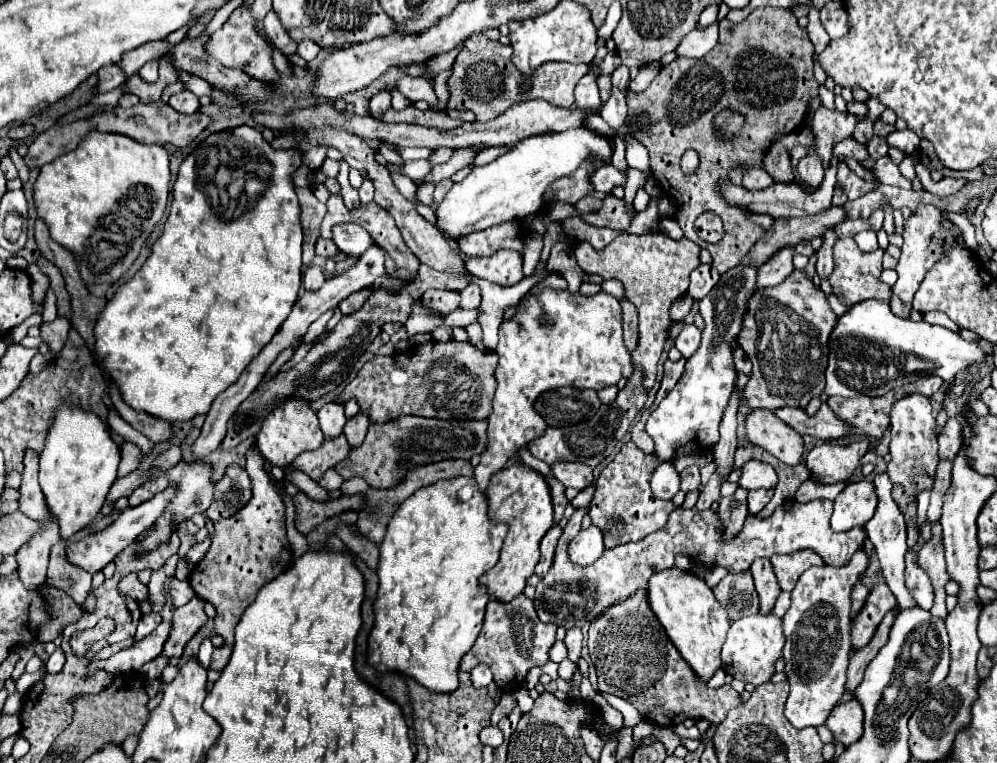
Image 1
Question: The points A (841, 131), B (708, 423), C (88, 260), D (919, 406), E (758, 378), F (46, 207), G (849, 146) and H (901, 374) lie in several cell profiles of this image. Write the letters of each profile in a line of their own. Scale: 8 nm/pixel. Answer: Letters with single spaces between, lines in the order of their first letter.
A
B
C F
D
E
G
H

